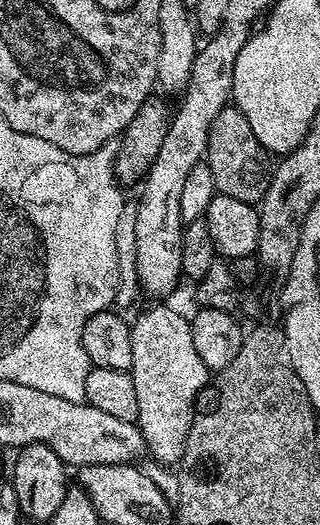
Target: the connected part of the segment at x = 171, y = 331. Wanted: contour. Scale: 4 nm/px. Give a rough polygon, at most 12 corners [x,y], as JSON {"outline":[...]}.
{"outline":[[188,316],[131,321],[136,425],[161,467],[185,453],[211,370]]}

